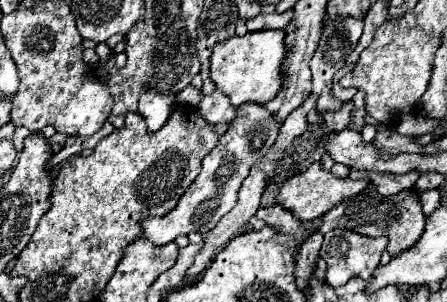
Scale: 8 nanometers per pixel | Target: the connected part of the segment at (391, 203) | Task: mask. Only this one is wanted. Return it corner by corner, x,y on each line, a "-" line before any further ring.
366,189
360,195
346,199
344,203
338,203
332,211
328,211
328,215
322,217
320,225
314,231
324,235
336,227
342,227
342,229
356,231
356,233
368,235
368,237
386,235
388,237
386,251
390,255
398,255
400,249
412,247
412,243
416,243
416,239
420,237
420,231
424,231
424,223
426,223
426,217
422,213
420,197
416,191
408,189
408,191
402,191
400,195
382,197
382,195
376,195
374,189

